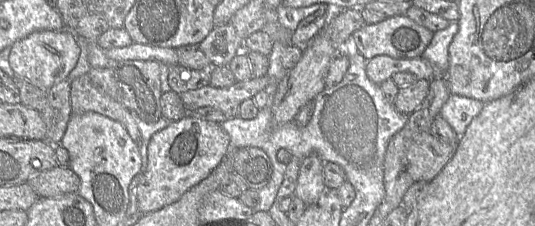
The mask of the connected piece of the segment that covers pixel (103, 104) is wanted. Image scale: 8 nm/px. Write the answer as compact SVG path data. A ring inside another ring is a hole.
M87 74L70 82L70 105L72 114L95 112L121 123L140 149L140 131L130 111L98 90L91 83Z

